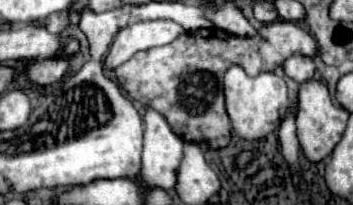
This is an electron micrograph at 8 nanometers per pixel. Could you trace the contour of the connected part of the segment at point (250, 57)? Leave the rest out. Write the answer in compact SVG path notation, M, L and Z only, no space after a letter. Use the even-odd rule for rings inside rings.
M289 21L263 25L257 33L255 37L183 33L163 47L135 53L129 61L115 67L115 77L131 99L157 109L169 121L175 135L189 143L205 141L211 149L221 149L231 141L231 123L223 95L223 75L231 65L241 65L249 75L259 75L261 71L275 71L291 55L313 59L319 53L317 39Z

